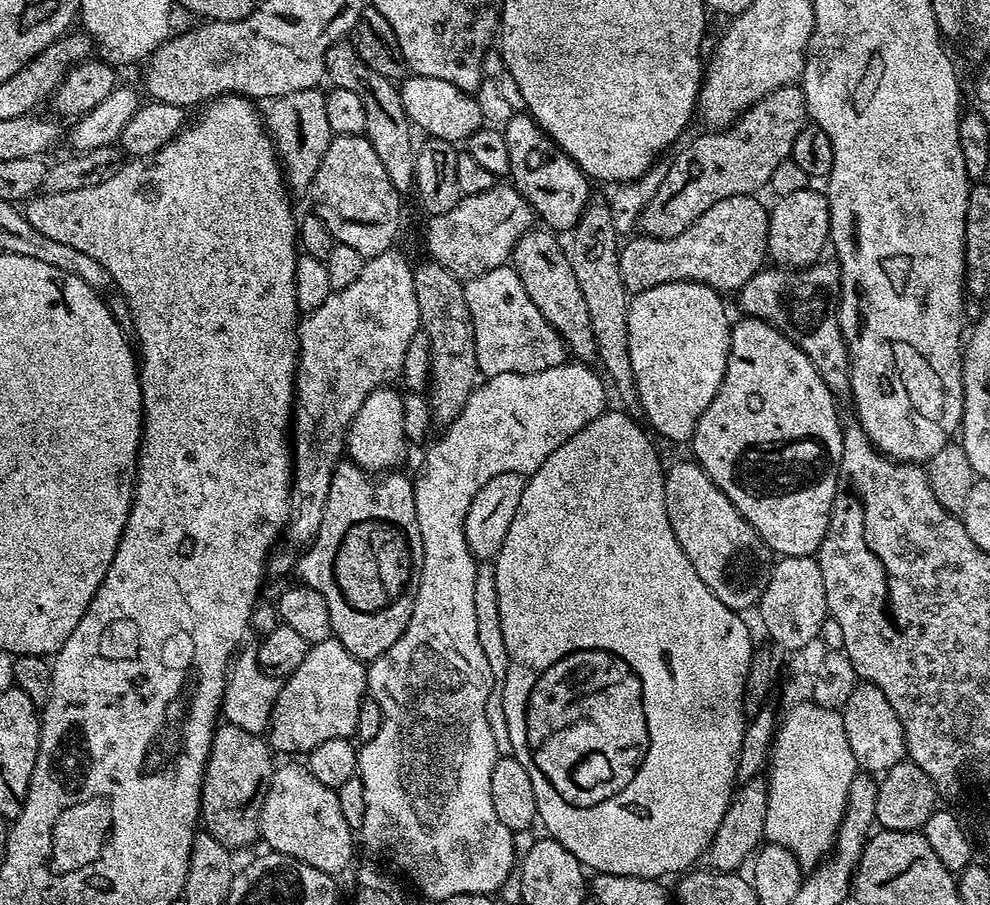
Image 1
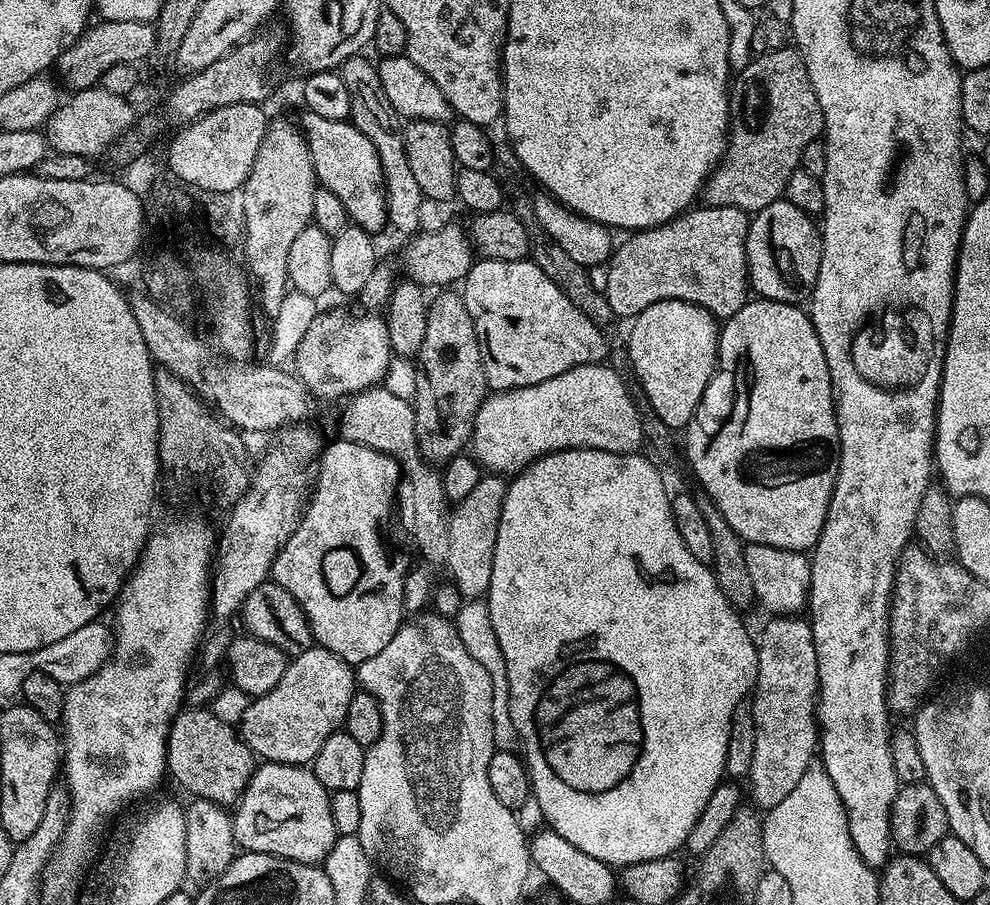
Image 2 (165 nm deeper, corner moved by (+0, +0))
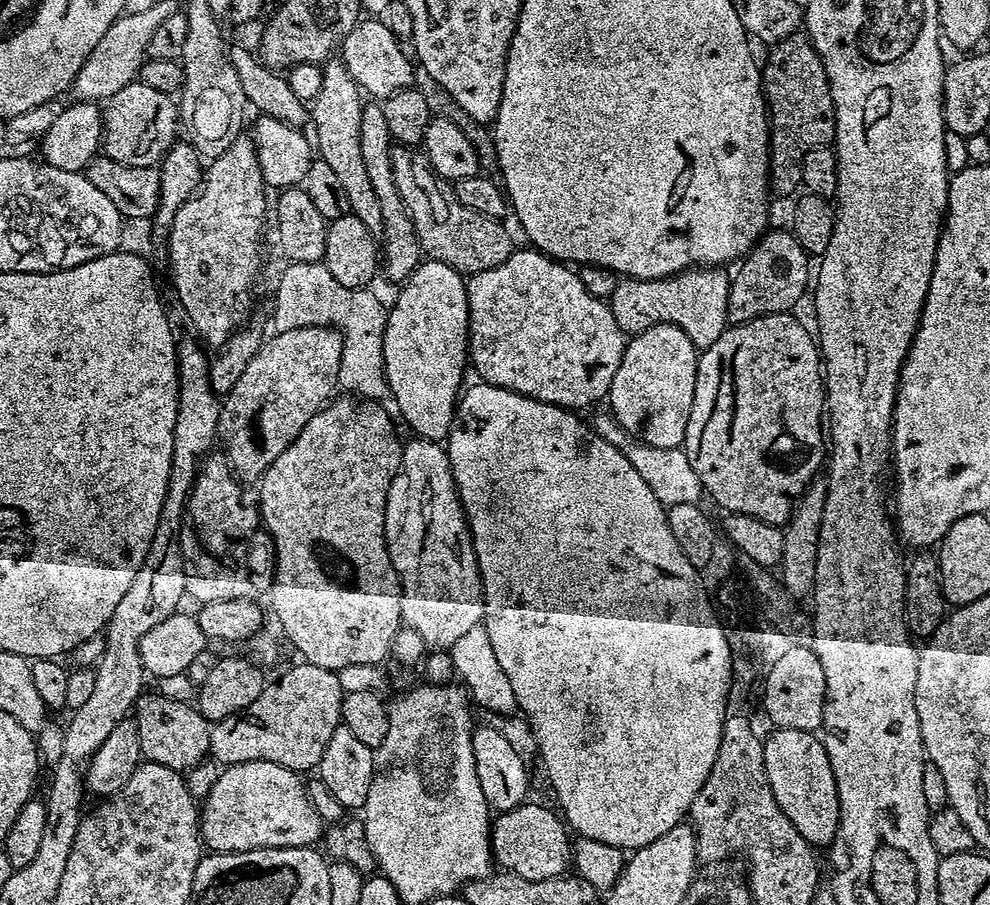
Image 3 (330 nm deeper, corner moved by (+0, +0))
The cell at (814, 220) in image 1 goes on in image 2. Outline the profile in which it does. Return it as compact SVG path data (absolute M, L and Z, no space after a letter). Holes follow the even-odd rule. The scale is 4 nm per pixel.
M783 198L775 200L749 219L746 258L748 283L759 299L799 305L811 297L818 278L818 266L822 262L821 229L798 206Z

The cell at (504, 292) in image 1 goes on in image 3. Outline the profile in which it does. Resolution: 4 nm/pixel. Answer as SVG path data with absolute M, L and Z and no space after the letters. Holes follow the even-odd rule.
M513 251L502 266L482 270L467 277L468 347L470 364L481 381L499 388L509 388L538 402L559 408L581 410L605 399L614 374L622 362L626 333L614 322L611 307L601 297L582 286L575 267L554 260L543 252Z

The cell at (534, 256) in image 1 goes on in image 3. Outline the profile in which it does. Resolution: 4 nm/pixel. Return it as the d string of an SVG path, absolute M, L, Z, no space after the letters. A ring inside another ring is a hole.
M393 147L392 169L395 185L398 186L400 197L414 222L420 251L427 259L442 262L453 268L457 274L471 274L482 270L494 270L494 266L502 266L502 262L506 262L506 258L512 256L514 251L512 236L503 228L505 225L486 214L478 214L478 210L470 210L470 206L462 206L462 202L458 202L456 197L455 187L436 175L432 171L432 165L429 164L427 156L421 154L415 147Z

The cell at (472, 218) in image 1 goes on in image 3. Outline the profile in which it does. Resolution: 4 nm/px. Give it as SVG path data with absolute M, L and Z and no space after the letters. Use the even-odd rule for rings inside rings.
M302 326L298 330L277 331L275 335L261 343L258 354L250 358L242 378L238 378L228 395L223 397L220 409L218 440L224 443L223 455L228 457L237 477L245 481L255 481L264 475L278 454L282 454L286 446L298 438L298 434L302 434L306 422L310 422L310 418L314 418L314 414L318 414L333 399L332 391L337 391L340 383L344 337L335 327Z

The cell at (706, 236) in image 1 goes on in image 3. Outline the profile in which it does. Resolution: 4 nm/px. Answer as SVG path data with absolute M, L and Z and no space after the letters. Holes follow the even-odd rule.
M723 267L687 268L675 276L657 280L633 280L624 278L619 281L610 298L614 322L629 337L637 336L642 330L659 324L673 324L686 330L686 338L694 342L697 350L714 346L722 338L728 323L728 285L730 276Z

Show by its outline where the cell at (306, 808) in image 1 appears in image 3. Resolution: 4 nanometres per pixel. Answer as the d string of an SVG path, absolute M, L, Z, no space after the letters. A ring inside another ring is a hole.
M242 762L221 771L214 790L203 797L200 830L212 852L307 849L321 839L326 825L310 802L301 773L274 762Z

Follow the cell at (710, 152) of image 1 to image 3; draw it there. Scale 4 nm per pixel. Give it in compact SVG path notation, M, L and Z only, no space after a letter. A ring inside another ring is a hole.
M797 30L791 36L782 38L777 44L771 45L767 52L768 65L762 68L762 87L770 121L770 188L775 195L777 192L780 196L791 197L801 187L802 158L806 150L831 145L836 139L834 102L830 98L826 70L803 31Z

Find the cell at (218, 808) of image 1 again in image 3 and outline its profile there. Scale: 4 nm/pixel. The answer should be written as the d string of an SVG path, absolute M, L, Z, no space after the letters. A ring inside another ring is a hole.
M159 694L148 695L141 695L134 709L143 759L170 766L170 770L181 774L209 759L212 724L202 715L199 707L192 705L191 708L191 703L174 702L174 698Z

